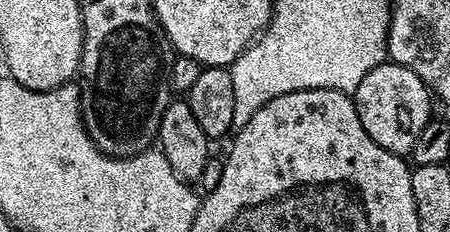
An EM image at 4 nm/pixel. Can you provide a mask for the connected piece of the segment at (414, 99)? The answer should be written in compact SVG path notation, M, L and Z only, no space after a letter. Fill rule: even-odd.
M385 62L370 70L370 74L358 82L354 99L362 130L366 130L382 150L390 150L396 156L407 157L411 153L414 142L418 142L418 134L422 134L434 116L434 96L428 85L414 70L401 64Z

